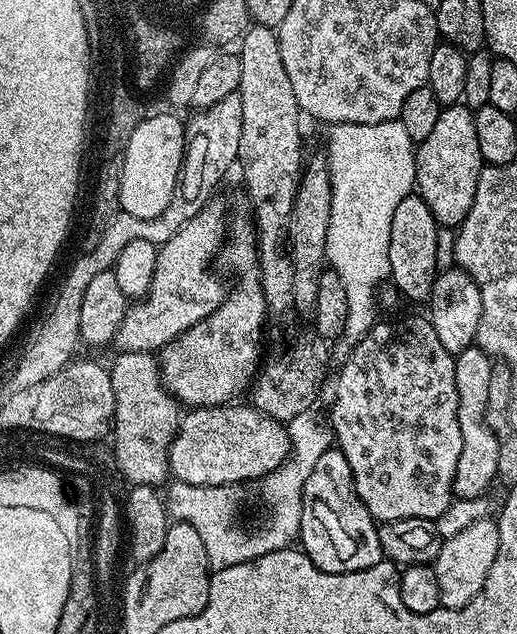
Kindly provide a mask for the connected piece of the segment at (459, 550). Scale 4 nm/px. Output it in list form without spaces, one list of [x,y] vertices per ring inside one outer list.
[[[494,519],[474,520],[465,530],[446,537],[440,543],[439,553],[433,565],[437,574],[437,586],[441,586],[441,605],[445,608],[460,608],[473,602],[475,595],[485,586],[489,566],[497,558],[499,525]]]

